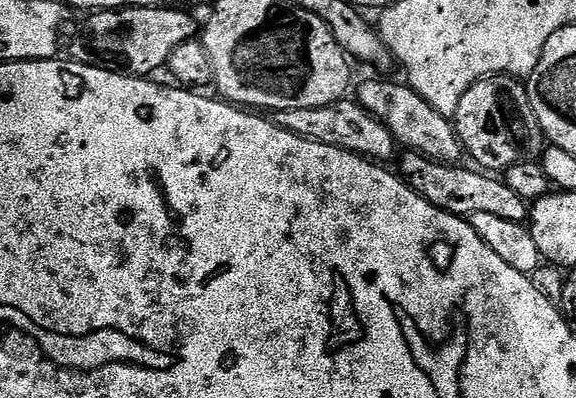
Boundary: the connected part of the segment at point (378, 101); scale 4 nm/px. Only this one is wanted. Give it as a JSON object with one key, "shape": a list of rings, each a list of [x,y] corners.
{"shape":[[[386,77],[378,78],[382,79],[368,80],[359,89],[358,95],[356,91],[356,99],[365,111],[372,113],[372,117],[379,119],[390,130],[395,144],[424,153],[430,159],[438,159],[442,163],[457,164],[461,160],[458,158],[463,158],[464,148],[458,140],[453,122],[436,113],[436,109],[432,109],[432,105],[428,105],[428,101],[405,82],[389,83]]]}

